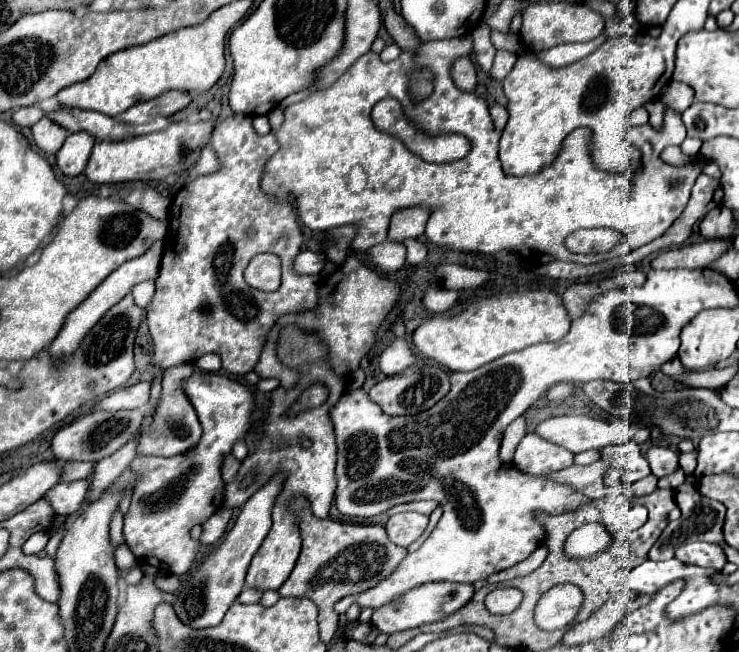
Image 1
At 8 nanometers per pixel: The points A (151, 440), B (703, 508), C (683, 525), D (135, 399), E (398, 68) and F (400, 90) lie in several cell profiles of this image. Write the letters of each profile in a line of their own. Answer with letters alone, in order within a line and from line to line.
A
B C
D
E F

